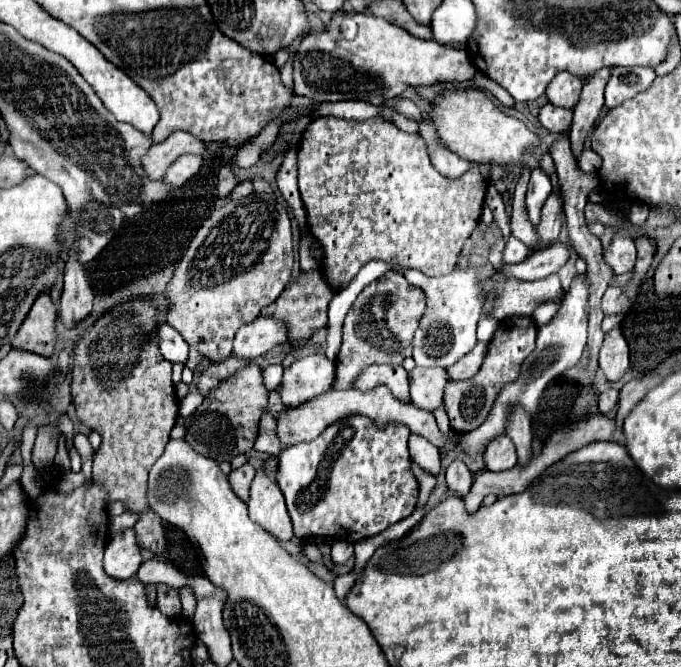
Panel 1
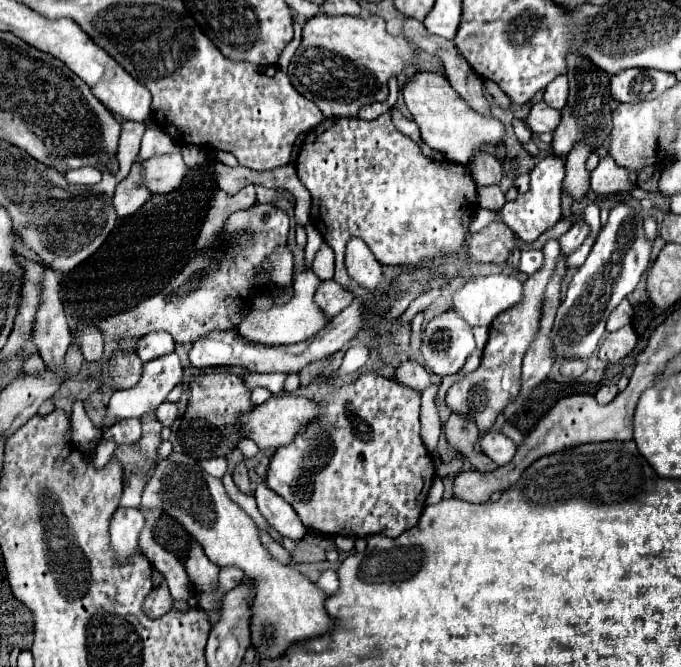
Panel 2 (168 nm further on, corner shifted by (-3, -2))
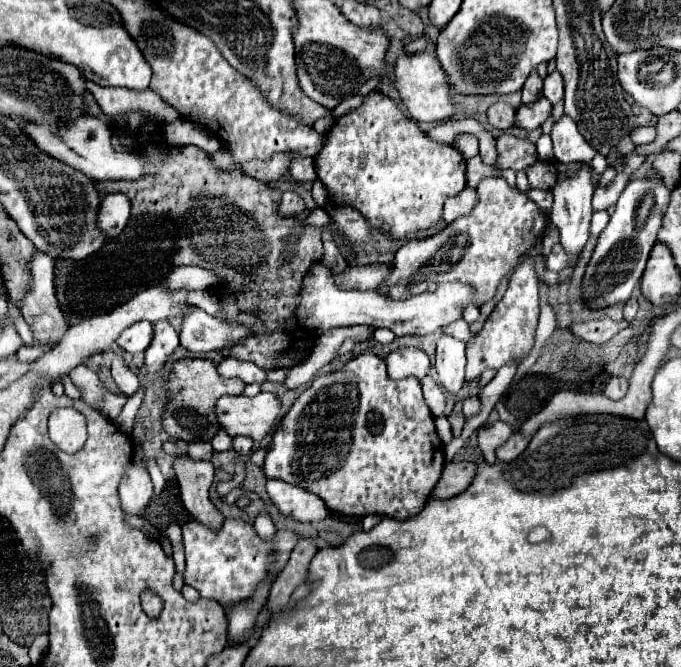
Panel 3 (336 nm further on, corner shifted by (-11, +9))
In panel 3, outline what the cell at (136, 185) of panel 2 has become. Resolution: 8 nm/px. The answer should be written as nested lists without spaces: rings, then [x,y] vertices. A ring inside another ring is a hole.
[[[114,192],[104,196],[100,204],[100,228],[104,228],[104,234],[108,238],[118,236],[122,232],[122,228],[130,218],[130,210],[132,210],[132,202],[126,194]]]

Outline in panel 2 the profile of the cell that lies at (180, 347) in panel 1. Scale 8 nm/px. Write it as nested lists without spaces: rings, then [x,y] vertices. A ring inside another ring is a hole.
[[[164,331],[148,333],[148,335],[144,335],[138,341],[138,345],[136,345],[134,351],[146,363],[148,359],[156,359],[156,357],[172,353],[174,351],[174,339],[170,335],[166,335]]]

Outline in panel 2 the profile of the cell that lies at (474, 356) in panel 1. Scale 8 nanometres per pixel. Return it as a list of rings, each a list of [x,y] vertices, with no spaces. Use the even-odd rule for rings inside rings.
[[[430,385],[424,393],[422,393],[422,405],[420,405],[420,423],[422,423],[422,439],[428,451],[436,449],[442,425],[440,425],[440,417],[438,417],[438,409],[436,409],[436,393],[438,387]]]

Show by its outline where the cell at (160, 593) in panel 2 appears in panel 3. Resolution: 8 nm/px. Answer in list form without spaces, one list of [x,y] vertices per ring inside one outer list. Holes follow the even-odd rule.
[[[144,590],[142,596],[140,596],[140,600],[142,600],[142,610],[144,610],[148,616],[160,616],[164,602],[162,602],[162,598],[160,598],[156,592]]]

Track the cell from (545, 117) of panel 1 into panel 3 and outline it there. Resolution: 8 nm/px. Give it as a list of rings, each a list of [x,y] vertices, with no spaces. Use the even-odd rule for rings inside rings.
[[[540,96],[536,102],[532,102],[528,106],[520,106],[516,112],[518,112],[516,126],[534,130],[552,114],[552,104],[548,104],[548,100],[544,100],[544,96]]]

